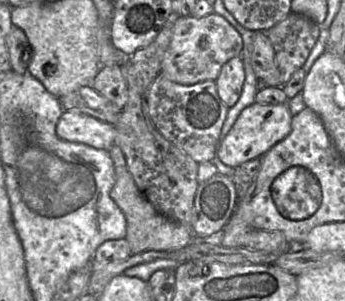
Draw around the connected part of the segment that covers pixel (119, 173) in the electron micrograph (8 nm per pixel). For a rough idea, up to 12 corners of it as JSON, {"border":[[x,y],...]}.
{"border":[[121,149],[108,151],[110,195],[132,254],[174,251],[195,237],[160,214],[135,184]]}

